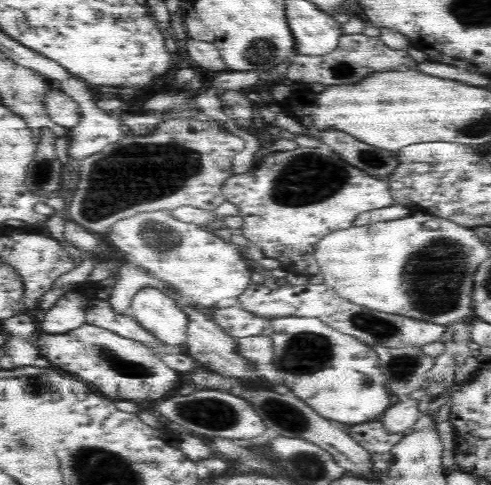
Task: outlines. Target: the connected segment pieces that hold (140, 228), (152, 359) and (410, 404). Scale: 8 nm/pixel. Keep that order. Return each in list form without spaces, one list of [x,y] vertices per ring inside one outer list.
[[[169,211],[140,212],[116,222],[110,230],[116,248],[134,264],[152,272],[182,295],[186,303],[208,311],[220,300],[238,298],[251,284],[252,265],[243,257],[243,250],[230,242],[227,235],[176,220]]]
[[[88,323],[68,331],[68,334],[42,334],[34,343],[41,355],[47,358],[54,368],[65,370],[86,384],[98,386],[94,390],[98,390],[105,397],[118,398],[118,400],[158,400],[166,396],[176,386],[176,380],[178,380],[178,372],[163,361],[160,351],[152,352],[150,350],[152,346],[149,344],[124,338],[111,330]]]
[[[407,396],[402,397],[402,401],[388,407],[388,410],[385,410],[378,420],[384,425],[384,430],[388,434],[394,434],[394,432],[410,431],[410,428],[416,424],[416,420],[422,416],[418,408],[418,400]]]

